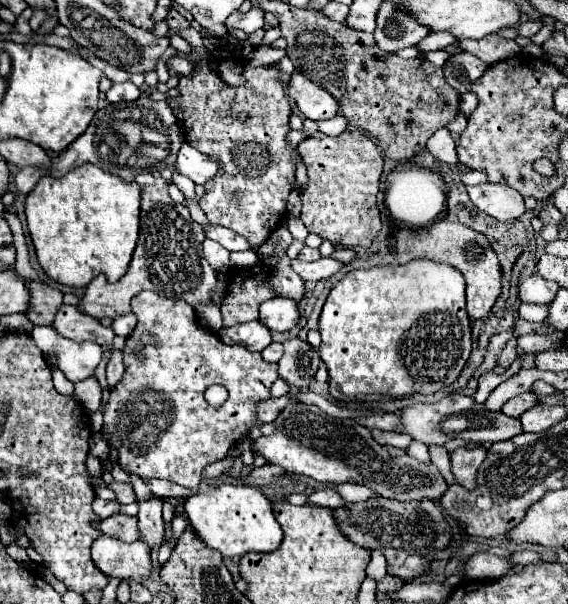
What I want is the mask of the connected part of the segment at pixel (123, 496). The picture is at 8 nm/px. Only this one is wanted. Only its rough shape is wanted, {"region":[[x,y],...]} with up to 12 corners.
{"region":[[113,481],[109,485],[121,505],[131,503],[131,483]]}

